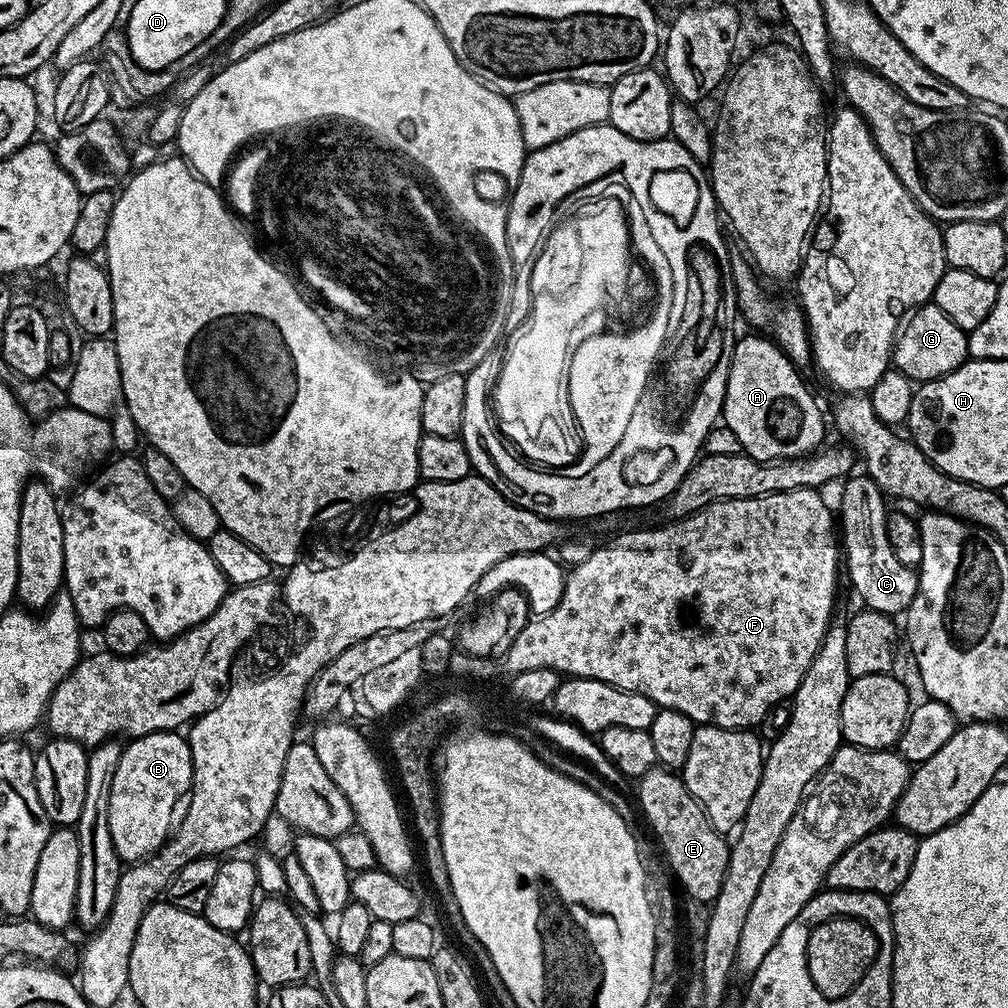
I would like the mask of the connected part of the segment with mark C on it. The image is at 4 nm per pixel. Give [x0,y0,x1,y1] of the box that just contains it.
[838,478,917,617]

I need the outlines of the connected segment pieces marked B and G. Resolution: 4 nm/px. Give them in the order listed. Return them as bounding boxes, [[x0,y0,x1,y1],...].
[[108,730,192,862],[892,302,968,382]]

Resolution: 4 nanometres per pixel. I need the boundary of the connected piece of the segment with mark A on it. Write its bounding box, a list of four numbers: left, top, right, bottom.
[723,335,826,460]

